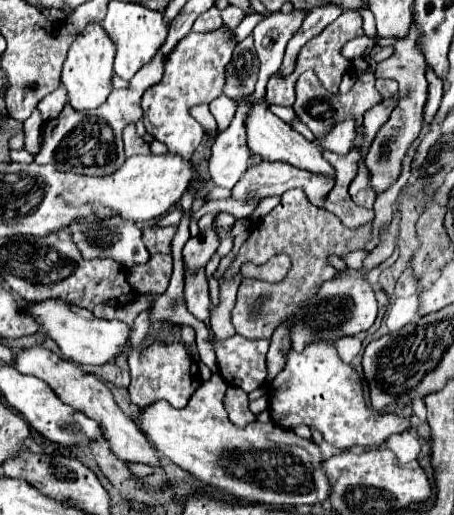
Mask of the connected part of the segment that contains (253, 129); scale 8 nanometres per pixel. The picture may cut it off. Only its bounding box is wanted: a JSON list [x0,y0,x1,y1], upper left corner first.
[246,102,334,176]

